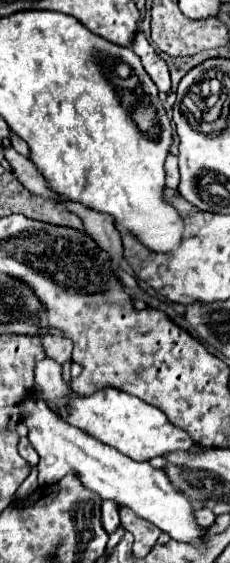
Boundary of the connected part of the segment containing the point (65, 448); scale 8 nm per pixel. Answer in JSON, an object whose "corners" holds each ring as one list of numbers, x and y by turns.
{"corners":[[28,400,22,410,22,422,30,428,28,440,36,448,40,462,38,462,38,484,50,486,64,478,66,472,74,472,80,476,82,484,94,490,102,500,114,500,120,506,128,506,140,518,156,524,162,532,168,532,170,538,200,546,206,538,206,528,196,524,192,502,178,492,172,482,168,480,164,470,152,468,148,462,136,462,128,456,120,454,116,448,92,438,84,430,70,426,54,412,48,410,44,400]]}

